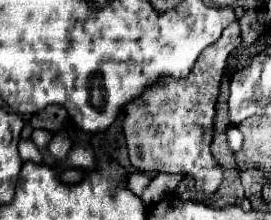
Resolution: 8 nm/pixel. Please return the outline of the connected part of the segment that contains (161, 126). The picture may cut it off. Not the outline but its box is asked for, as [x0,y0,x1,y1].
[123,21,240,191]

